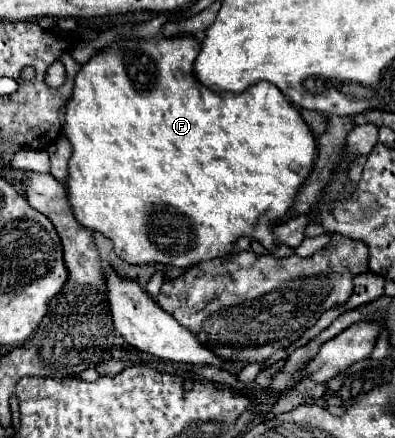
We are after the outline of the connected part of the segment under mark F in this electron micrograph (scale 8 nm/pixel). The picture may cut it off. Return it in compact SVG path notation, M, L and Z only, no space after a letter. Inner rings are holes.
M133 32L117 34L109 46L95 52L87 64L81 66L73 94L65 106L65 122L63 122L63 136L69 140L73 154L69 158L69 174L65 180L67 188L67 200L73 208L73 214L79 224L83 224L89 230L101 232L113 242L113 250L119 258L123 258L129 264L173 264L173 266L193 266L199 260L209 260L227 254L233 248L233 242L239 236L249 236L259 240L265 248L275 248L271 228L255 228L261 216L269 216L269 220L277 220L283 216L289 206L293 204L297 188L303 184L303 180L309 176L313 162L317 158L315 138L307 124L301 120L299 110L285 100L283 92L273 86L271 82L257 82L249 86L241 94L233 92L213 92L205 88L193 74L195 58L199 56L201 44L193 36L179 34L179 36L161 36L157 40L145 40Z

